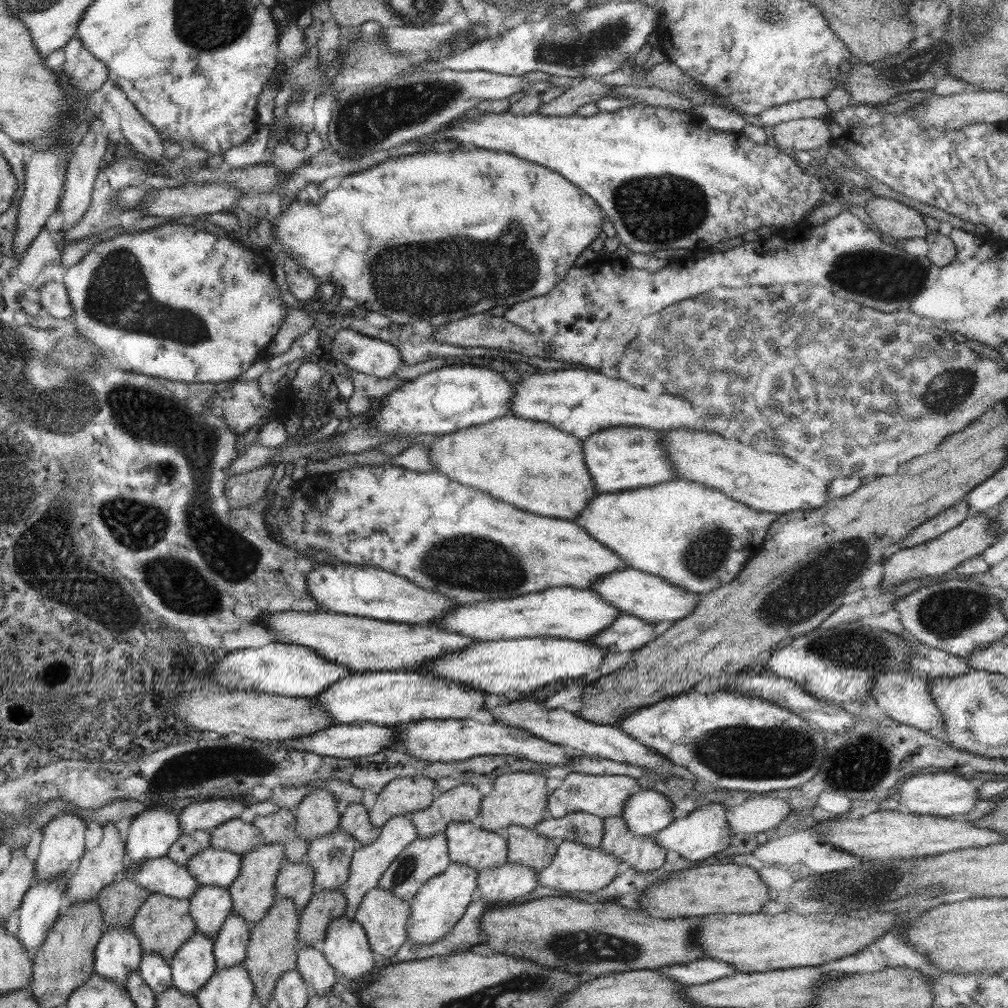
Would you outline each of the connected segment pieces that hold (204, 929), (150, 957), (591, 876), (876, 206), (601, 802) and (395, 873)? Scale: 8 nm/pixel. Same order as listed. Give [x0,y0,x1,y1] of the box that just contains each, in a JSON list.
[[189,885,233,940],[139,953,173,994],[537,841,621,893],[864,196,930,239],[546,773,637,818],[378,833,450,902]]

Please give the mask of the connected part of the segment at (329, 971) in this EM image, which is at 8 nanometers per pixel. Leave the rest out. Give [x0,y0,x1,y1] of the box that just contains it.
[297,945,338,996]

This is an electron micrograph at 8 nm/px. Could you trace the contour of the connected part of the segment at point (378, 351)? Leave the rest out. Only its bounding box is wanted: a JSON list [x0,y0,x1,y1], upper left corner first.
[331,329,404,378]

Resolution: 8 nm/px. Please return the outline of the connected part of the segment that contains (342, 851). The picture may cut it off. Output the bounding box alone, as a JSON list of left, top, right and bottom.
[307,828,358,891]

